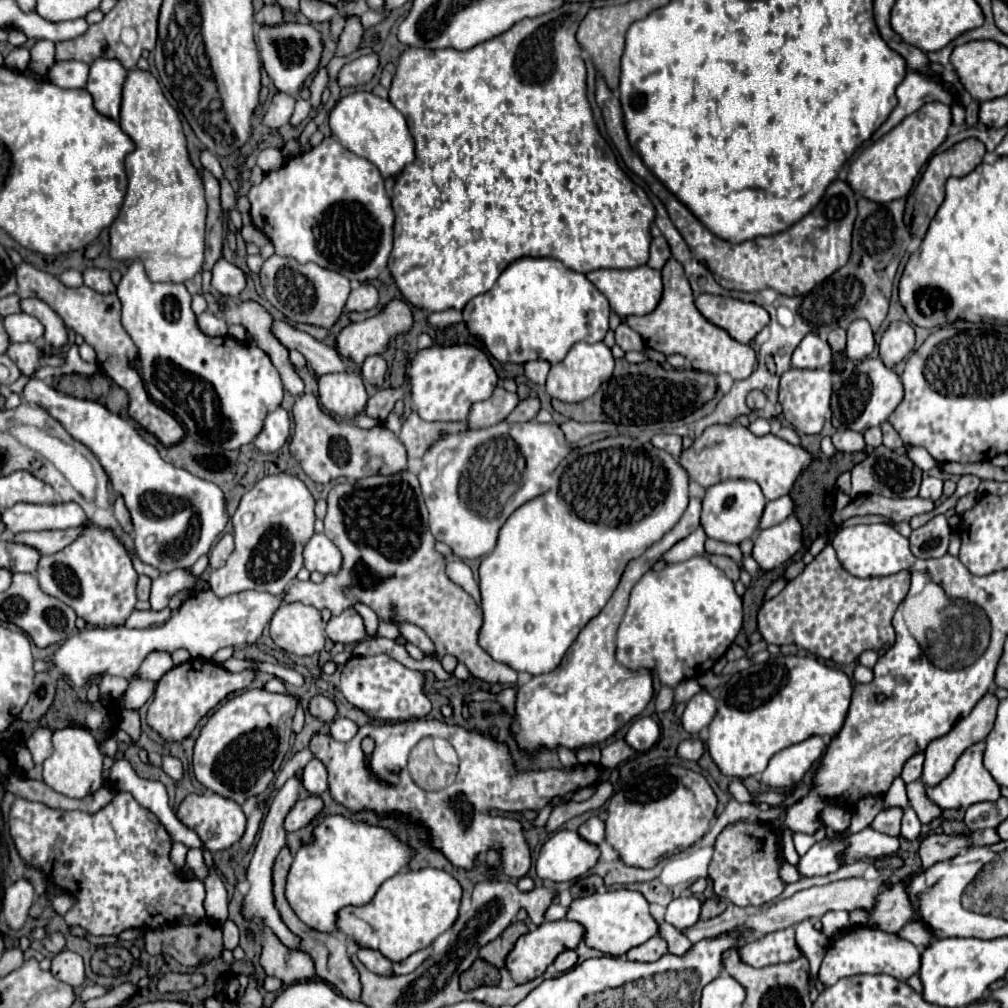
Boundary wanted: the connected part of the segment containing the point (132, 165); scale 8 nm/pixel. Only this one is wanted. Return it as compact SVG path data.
M130 70L124 82L122 92L122 110L120 110L120 128L134 140L136 150L126 156L126 174L128 174L128 190L124 196L124 204L120 208L118 218L110 226L112 242L110 242L110 258L114 260L138 260L144 264L146 274L154 282L174 282L182 284L194 278L198 272L202 274L206 244L206 196L204 184L190 162L186 136L182 132L182 122L178 112L166 100L158 80L150 72Z

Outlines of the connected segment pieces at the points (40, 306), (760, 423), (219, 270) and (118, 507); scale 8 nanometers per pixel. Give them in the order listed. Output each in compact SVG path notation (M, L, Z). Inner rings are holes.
M22 298L20 300L20 308L22 308L22 312L36 316L44 324L44 328L46 328L44 340L48 342L50 348L60 350L62 346L66 346L68 336L66 336L64 322L46 302L42 302L38 298Z
M756 418L756 420L750 422L748 430L750 430L752 434L756 434L756 436L764 436L764 434L770 432L770 420L766 420L766 418Z
M220 258L212 268L212 286L220 294L238 296L246 288L246 272L236 264Z
M118 496L118 498L116 498L116 502L114 502L114 516L116 516L118 524L122 526L122 530L124 530L126 534L132 534L132 520L130 520L130 512L128 512L128 508L126 508L126 504L124 504L124 500L122 500L122 496Z

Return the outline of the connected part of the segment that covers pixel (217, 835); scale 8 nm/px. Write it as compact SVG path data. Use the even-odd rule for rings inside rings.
M214 792L200 794L200 796L198 794L186 796L184 802L178 806L176 816L202 838L202 842L206 844L206 848L210 852L232 848L246 830L246 814L244 814L242 806L234 804L234 800L226 800L224 796L218 796Z

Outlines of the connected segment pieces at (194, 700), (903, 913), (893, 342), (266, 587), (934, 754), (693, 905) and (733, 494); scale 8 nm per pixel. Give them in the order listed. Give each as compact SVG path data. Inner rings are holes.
M188 660L180 666L174 666L166 672L156 686L154 700L148 706L148 724L156 730L164 740L180 744L196 726L196 722L206 716L220 700L236 690L244 690L250 686L256 672L242 670L238 674L228 672L226 668L214 664L212 660Z
M894 880L894 884L878 896L876 906L870 910L868 926L880 928L884 932L898 932L906 922L914 918L914 906L910 896L906 896L906 884Z
M892 322L880 342L880 358L892 368L914 350L914 328L908 322Z
M290 474L262 478L242 496L240 506L232 516L236 550L222 568L212 572L208 580L210 590L218 598L242 590L282 594L288 582L294 580L304 566L302 548L314 534L314 520L314 498L302 480Z
M990 690L988 694L984 694L984 696L978 700L978 704L974 706L974 710L972 710L966 718L962 718L946 736L936 738L936 740L932 740L932 742L928 744L928 748L926 748L926 752L924 752L926 760L924 760L924 772L922 772L922 780L926 782L926 786L936 786L942 778L946 778L946 776L952 772L954 762L960 758L960 754L962 754L968 746L972 746L972 744L976 744L976 742L980 742L980 740L984 740L984 738L988 736L988 732L992 730L994 720L996 720L998 704L1000 704L1000 700L998 700L996 694Z
M682 896L682 898L676 898L668 904L668 910L666 910L666 922L672 924L674 928L678 930L684 930L684 928L690 928L698 922L700 918L700 908L702 908L702 902L696 898L696 896Z
M752 480L720 482L716 486L710 486L702 500L702 528L708 534L708 538L722 540L728 544L740 544L756 534L764 506L766 498L756 482Z

